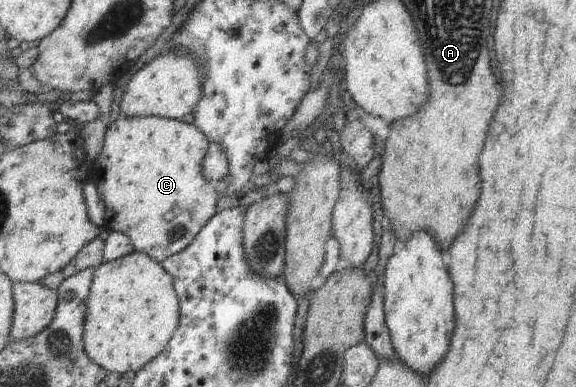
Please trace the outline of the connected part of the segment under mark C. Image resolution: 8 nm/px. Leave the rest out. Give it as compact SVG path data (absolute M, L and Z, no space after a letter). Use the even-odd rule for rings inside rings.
M123 115L117 121L112 121L105 132L105 141L103 149L97 158L96 164L91 168L91 177L97 184L102 199L106 204L107 210L105 213L106 228L108 231L117 231L126 234L132 240L135 251L139 251L149 255L158 263L165 262L168 258L173 257L174 254L183 252L192 244L198 237L198 234L205 229L206 224L216 216L216 206L218 206L218 199L221 198L221 193L216 192L213 188L213 182L205 178L202 164L205 162L206 154L209 153L209 139L195 126L194 123L186 124L182 120L168 119L163 117L148 116L148 117L128 117Z

